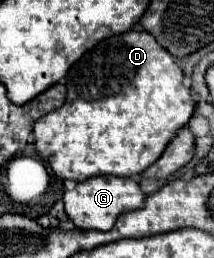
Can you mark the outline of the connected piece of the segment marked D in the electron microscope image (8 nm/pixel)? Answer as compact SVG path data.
M126 31L98 43L70 67L64 79L68 89L64 105L34 123L36 153L48 161L58 179L74 179L80 183L94 175L138 177L162 155L176 131L184 127L194 113L196 101L192 99L192 91L182 85L182 77L182 69L170 53L146 31Z

